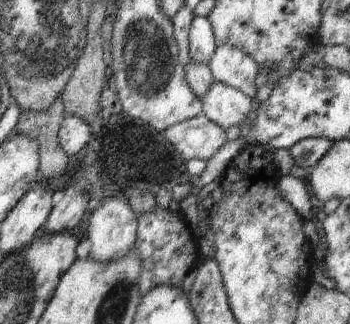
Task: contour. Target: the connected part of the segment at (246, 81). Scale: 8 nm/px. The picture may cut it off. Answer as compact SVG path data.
M231 45L216 48L209 63L214 82L222 82L245 93L249 98L256 98L257 61Z

